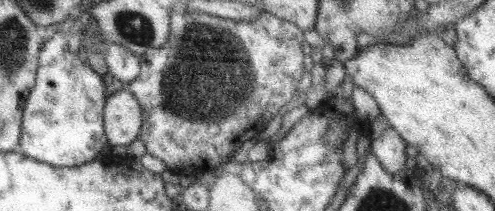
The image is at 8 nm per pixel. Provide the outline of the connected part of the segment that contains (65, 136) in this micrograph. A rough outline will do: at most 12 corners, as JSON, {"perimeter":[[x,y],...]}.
{"perimeter":[[43,43],[18,151],[52,166],[106,145],[103,76]]}

